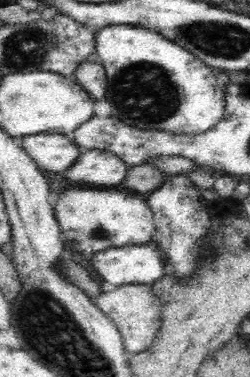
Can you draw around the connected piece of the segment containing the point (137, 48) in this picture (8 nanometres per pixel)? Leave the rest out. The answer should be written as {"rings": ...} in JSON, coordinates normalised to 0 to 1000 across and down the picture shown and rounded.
{"rings":[[[444,66],[392,85],[380,130],[392,159],[420,175],[436,215],[412,260],[448,284],[444,308],[492,318],[508,332],[764,361],[812,353],[892,310],[904,279],[892,239],[876,233],[860,204],[868,188],[700,109],[552,69]]]}

